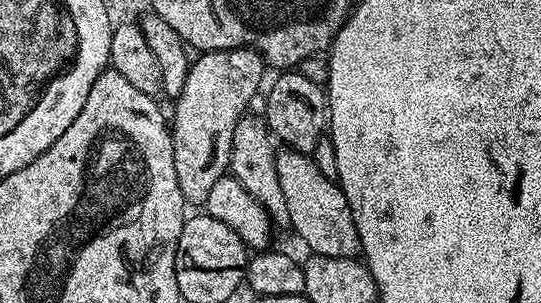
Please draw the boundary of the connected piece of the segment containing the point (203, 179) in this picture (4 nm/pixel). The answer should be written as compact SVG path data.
M252 46L227 48L217 52L202 52L191 61L186 86L182 86L179 96L174 100L176 113L173 116L171 113L170 116L174 174L178 174L178 186L189 205L203 205L214 184L229 171L232 162L234 126L239 122L241 116L249 111L248 103L255 98L264 71L266 71L264 58Z

